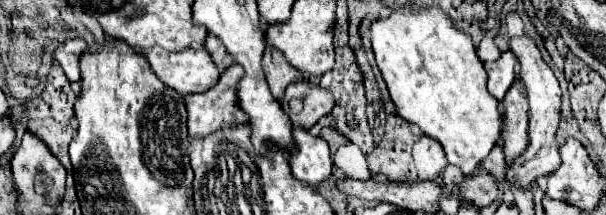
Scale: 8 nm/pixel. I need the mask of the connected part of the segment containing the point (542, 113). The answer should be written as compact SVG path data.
M528 34L512 36L510 38L510 52L522 64L522 70L520 70L518 78L524 84L526 98L528 98L528 104L530 104L530 108L528 108L530 144L528 144L526 152L520 156L520 160L514 160L514 164L510 166L508 180L516 182L518 186L528 186L532 180L536 180L540 176L548 176L550 172L554 172L560 164L558 142L554 138L556 128L558 128L558 120L560 120L560 86L558 86L558 80L556 80L552 68L544 62L538 46L534 44L534 40Z

